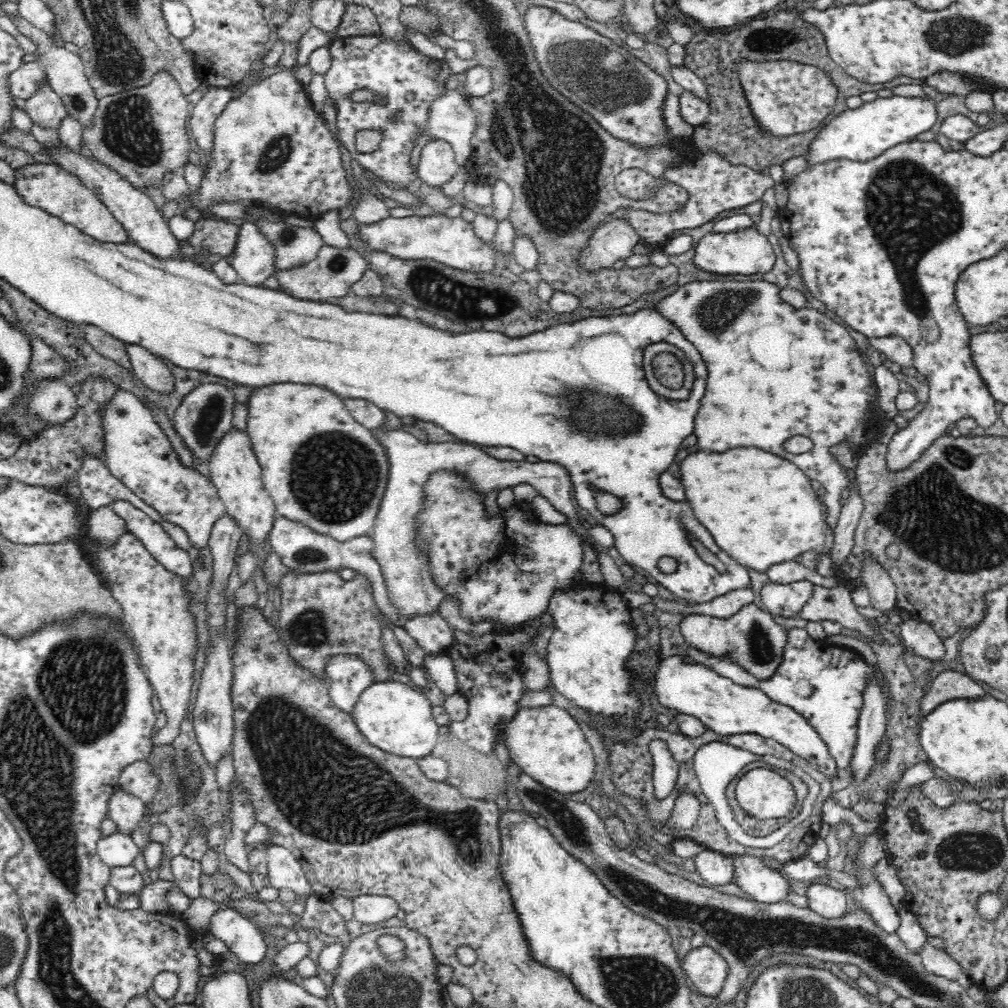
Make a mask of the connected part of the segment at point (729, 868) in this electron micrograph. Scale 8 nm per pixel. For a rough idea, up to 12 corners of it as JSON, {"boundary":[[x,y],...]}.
{"boundary":[[708,849],[696,870],[714,886],[734,883],[734,858]]}

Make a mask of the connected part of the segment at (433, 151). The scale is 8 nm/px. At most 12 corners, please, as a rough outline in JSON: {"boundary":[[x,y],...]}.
{"boundary":[[445,140],[421,149],[418,177],[433,188],[448,184],[460,164]]}

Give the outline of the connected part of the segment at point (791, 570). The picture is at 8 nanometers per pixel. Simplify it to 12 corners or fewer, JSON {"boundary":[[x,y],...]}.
{"boundary":[[796,560],[770,565],[768,582],[790,584],[808,579],[834,587],[836,576],[822,577]]}

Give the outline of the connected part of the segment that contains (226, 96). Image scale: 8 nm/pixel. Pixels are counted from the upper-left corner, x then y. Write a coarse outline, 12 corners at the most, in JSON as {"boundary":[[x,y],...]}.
{"boundary":[[210,87],[191,112],[189,128],[206,155],[214,122],[231,89]]}

